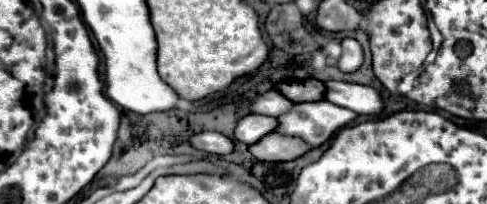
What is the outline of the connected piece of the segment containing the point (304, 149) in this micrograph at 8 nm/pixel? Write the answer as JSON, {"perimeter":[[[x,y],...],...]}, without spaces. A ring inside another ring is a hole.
{"perimeter":[[[270,133],[266,135],[266,139],[260,139],[260,143],[254,143],[250,147],[250,153],[258,159],[258,161],[294,161],[302,155],[306,155],[312,147],[298,137],[288,137],[288,135],[280,135],[280,133]]]}

